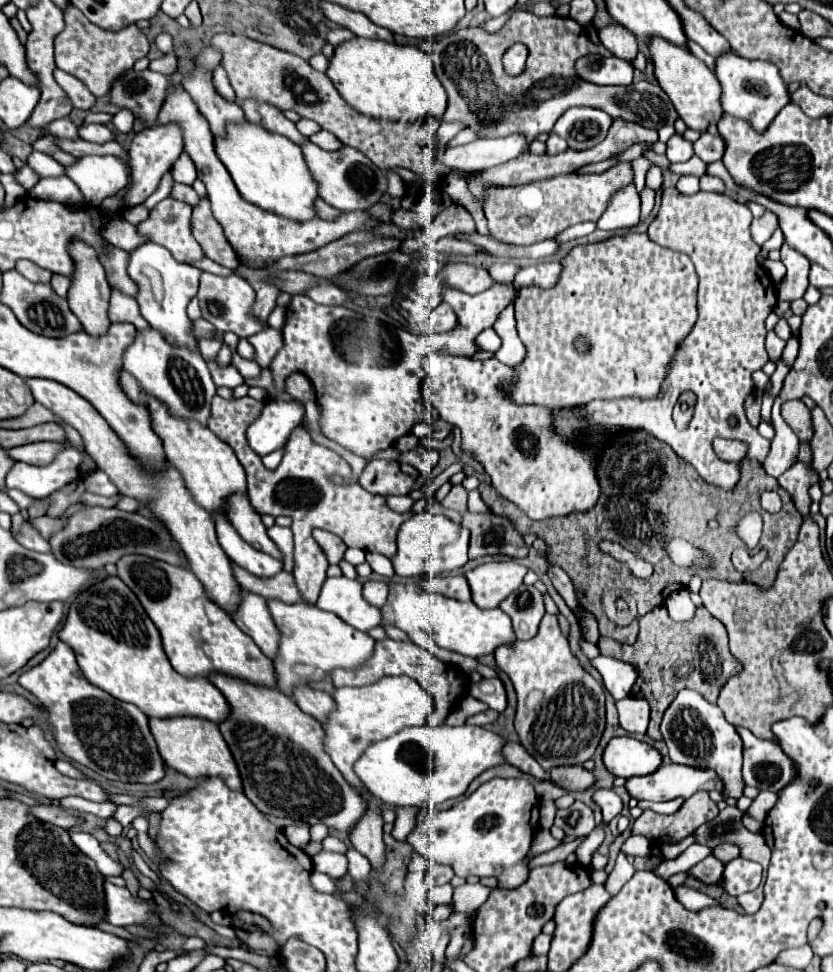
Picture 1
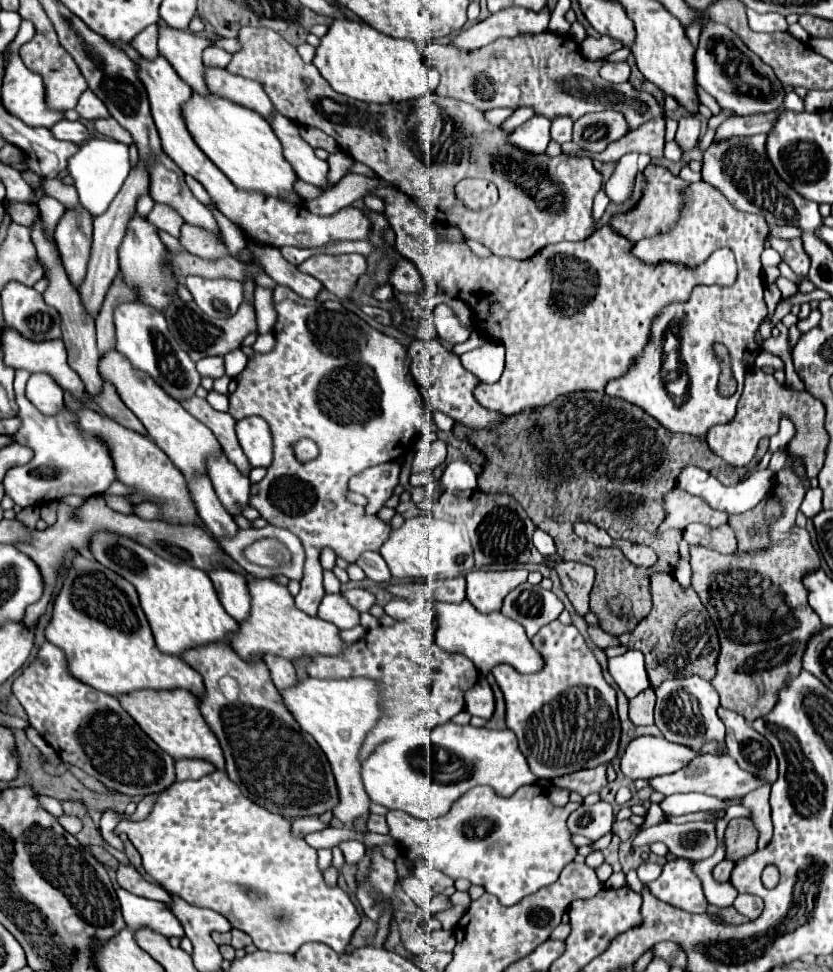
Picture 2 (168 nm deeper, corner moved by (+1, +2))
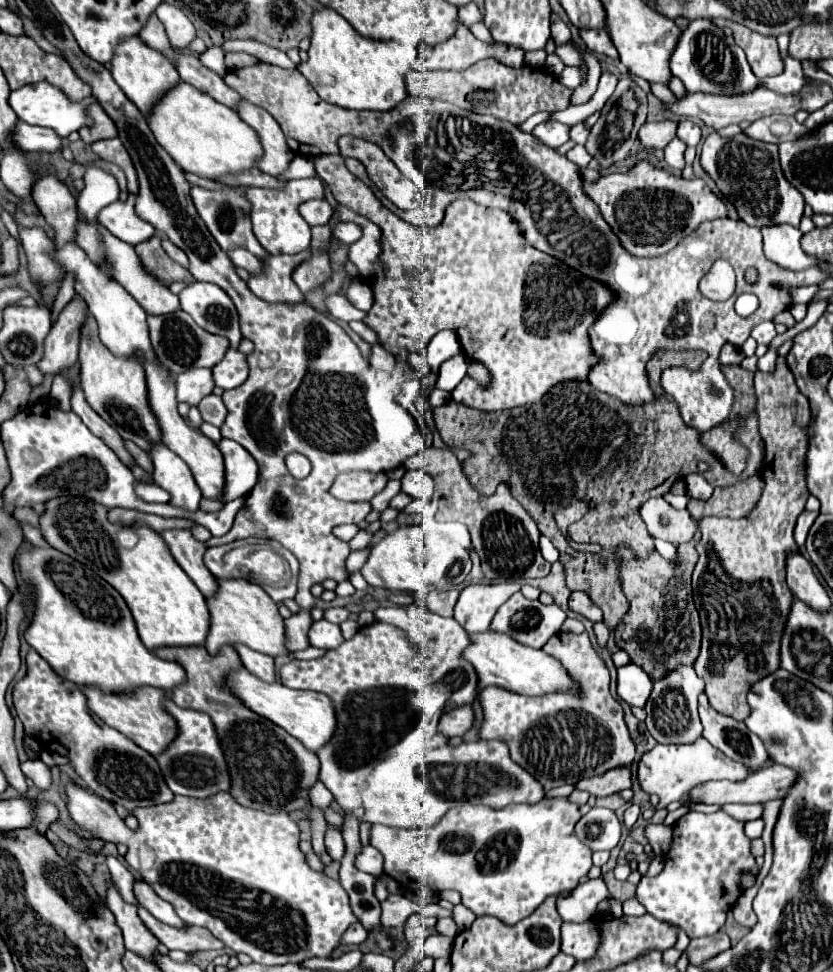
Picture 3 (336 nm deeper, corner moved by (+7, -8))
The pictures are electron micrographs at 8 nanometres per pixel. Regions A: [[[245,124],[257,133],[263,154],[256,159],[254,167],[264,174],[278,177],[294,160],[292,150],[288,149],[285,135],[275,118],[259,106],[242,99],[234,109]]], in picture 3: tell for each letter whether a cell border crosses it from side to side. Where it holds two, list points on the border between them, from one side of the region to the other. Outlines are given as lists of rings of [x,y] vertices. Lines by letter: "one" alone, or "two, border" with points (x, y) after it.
A: one

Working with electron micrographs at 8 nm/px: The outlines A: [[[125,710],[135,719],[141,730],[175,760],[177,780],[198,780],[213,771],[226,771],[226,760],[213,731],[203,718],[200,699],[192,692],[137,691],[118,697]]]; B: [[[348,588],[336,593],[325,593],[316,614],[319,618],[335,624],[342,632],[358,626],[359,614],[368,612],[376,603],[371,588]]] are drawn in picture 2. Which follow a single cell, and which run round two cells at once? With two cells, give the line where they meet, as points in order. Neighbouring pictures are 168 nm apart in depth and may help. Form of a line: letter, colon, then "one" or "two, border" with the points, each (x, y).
A: two, border (175, 761), (183, 758), (203, 759), (216, 769)
B: two, border (343, 590), (344, 597), (360, 612)

